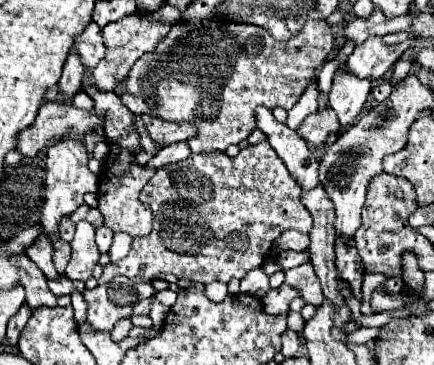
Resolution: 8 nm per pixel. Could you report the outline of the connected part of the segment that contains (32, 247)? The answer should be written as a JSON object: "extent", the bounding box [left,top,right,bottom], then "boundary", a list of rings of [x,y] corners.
{"extent":[24,235,60,280],"boundary":[[[38,235],[38,237],[24,249],[26,257],[32,259],[48,279],[58,280],[60,275],[56,273],[56,269],[54,269],[52,251],[54,251],[54,249],[52,249],[52,243],[46,241],[46,235],[44,235],[44,237]]]}

